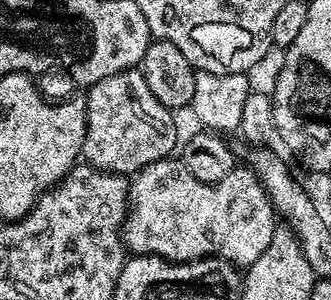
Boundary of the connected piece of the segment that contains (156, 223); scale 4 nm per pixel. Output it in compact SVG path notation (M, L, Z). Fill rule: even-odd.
M166 159L143 167L132 178L129 186L129 207L123 226L123 240L126 250L133 255L152 255L176 262L197 261L200 257L221 257L223 260L231 262L232 265L248 267L255 263L255 259L259 259L259 255L263 255L263 251L267 251L267 243L271 243L274 228L275 214L273 204L263 187L263 183L258 179L257 174L253 172L252 168L245 167L245 169L241 169L241 167L234 167L227 175L223 175L223 179L219 179L219 183L208 185L199 179L195 179L195 175L191 175L191 171L187 171L184 161L180 159Z

